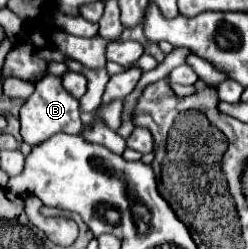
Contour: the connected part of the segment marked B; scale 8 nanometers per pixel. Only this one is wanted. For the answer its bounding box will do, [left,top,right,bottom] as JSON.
[20,75,82,145]

